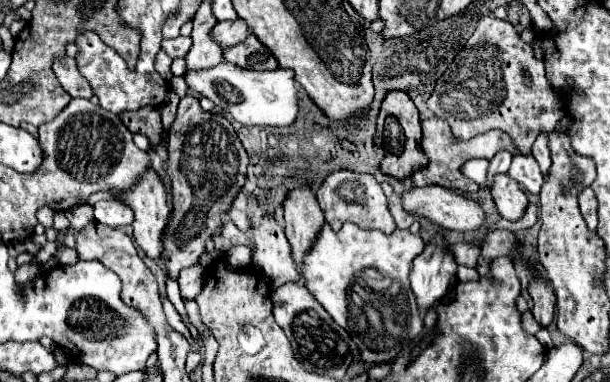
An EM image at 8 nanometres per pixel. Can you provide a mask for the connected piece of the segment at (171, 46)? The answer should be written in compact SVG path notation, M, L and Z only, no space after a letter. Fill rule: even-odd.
M177 36L173 40L163 40L161 48L171 56L171 58L183 58L183 54L189 52L191 48L191 38L185 36Z

